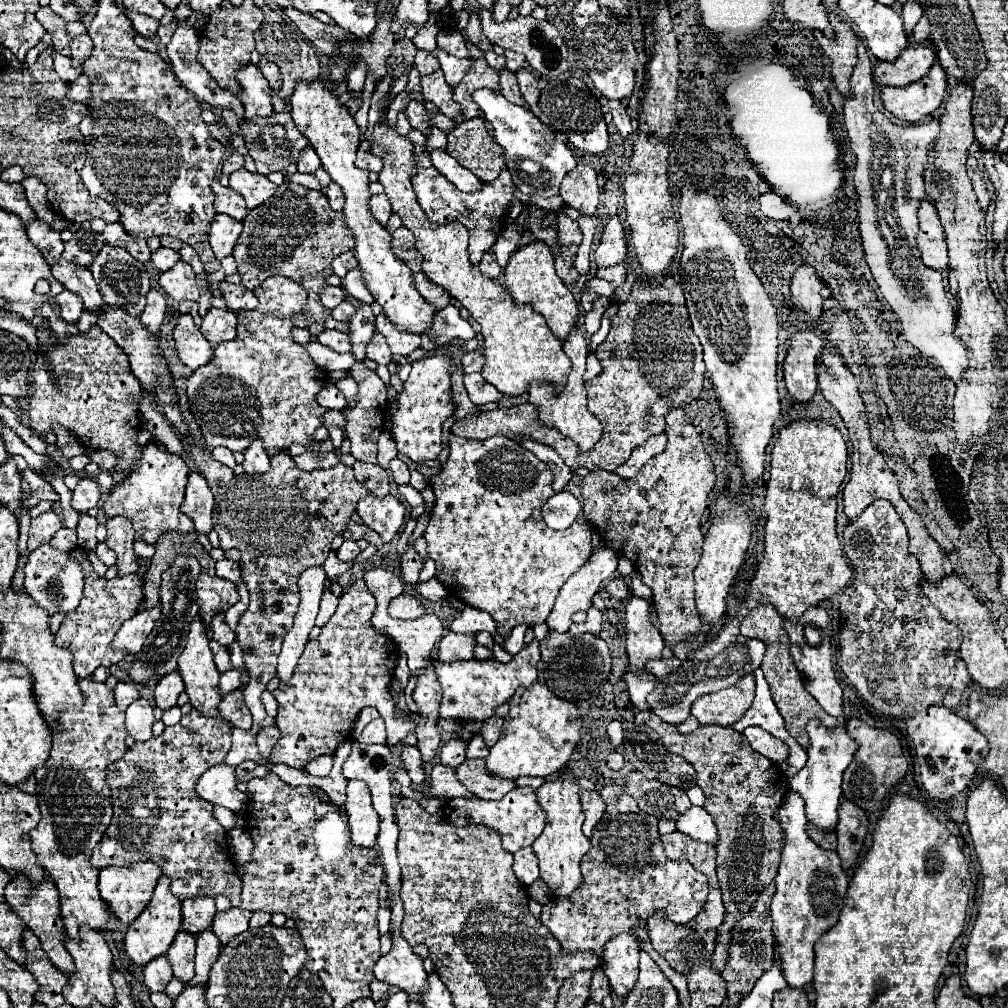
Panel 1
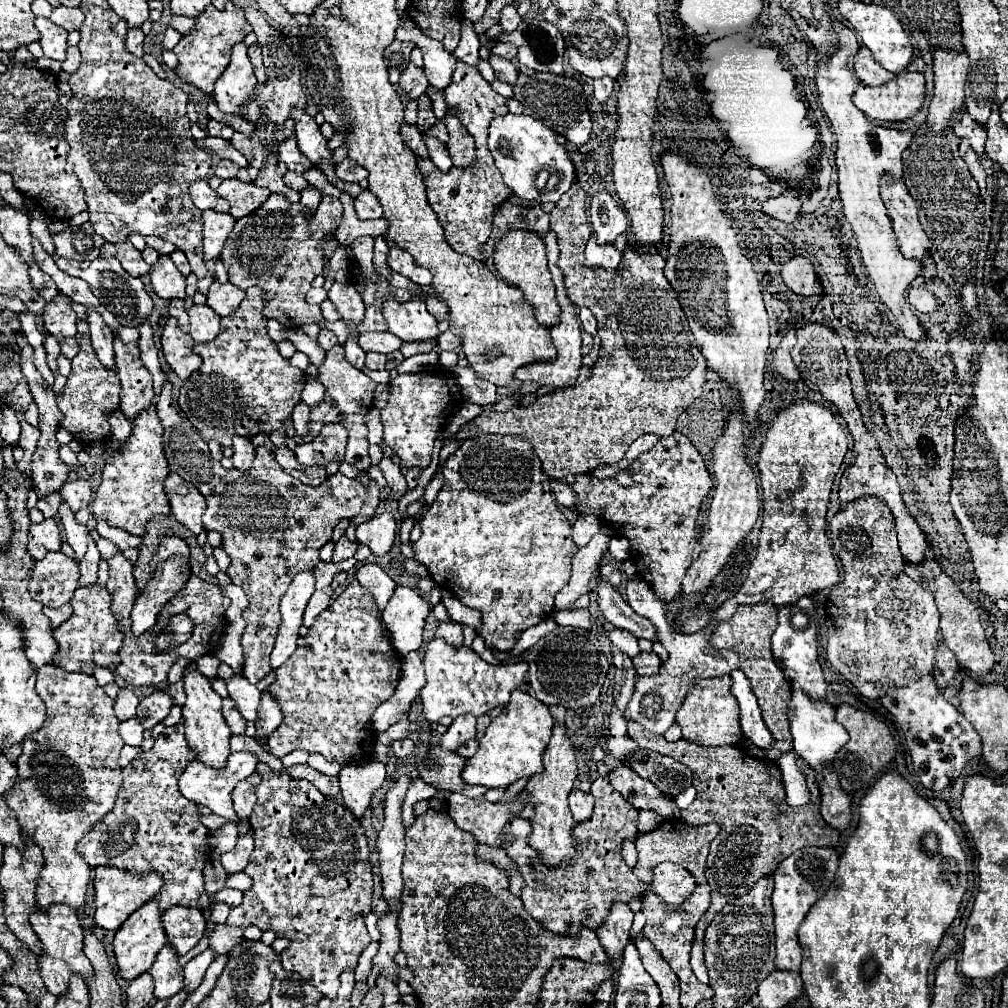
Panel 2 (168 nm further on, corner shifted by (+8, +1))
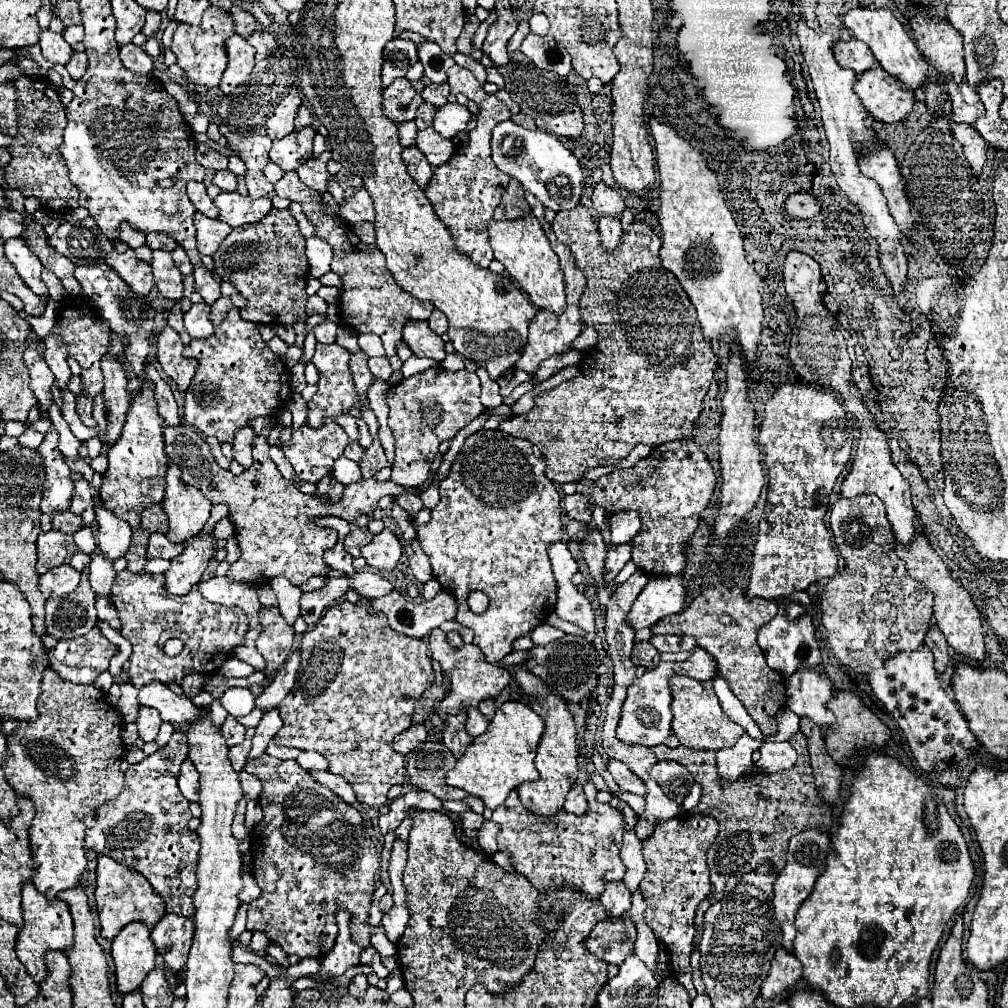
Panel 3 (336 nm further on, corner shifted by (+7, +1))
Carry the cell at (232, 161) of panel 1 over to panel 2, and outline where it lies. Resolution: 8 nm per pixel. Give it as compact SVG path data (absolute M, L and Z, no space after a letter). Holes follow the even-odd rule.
M221 159L217 169L215 169L215 175L221 177L221 179L229 179L229 177L235 177L239 171L239 165L233 163L231 159Z

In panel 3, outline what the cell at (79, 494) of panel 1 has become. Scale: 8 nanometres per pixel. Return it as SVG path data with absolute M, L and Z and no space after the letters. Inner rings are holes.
M82 479L82 481L76 481L74 485L74 497L72 497L72 505L70 505L70 511L74 511L76 515L80 515L86 507L92 505L92 495L90 495L90 485Z

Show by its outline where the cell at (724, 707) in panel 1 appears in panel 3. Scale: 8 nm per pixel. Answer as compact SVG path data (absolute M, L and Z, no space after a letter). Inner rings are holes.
M672 677L670 679L670 691L672 691L672 733L678 737L680 745L686 745L690 749L724 749L736 745L736 741L742 737L742 727L732 723L726 713L722 713L722 707L718 703L718 697L714 695L712 681L694 681L688 677Z

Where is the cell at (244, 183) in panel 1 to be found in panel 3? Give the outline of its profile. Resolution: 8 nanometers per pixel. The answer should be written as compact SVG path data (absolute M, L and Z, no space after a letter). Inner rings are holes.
M236 191L234 193L220 193L214 199L214 205L220 211L218 219L222 219L224 223L228 223L234 229L240 225L258 223L272 209L270 199L266 199L266 197L264 199L252 199L250 195L242 197Z

